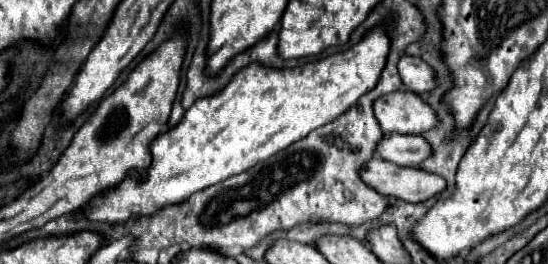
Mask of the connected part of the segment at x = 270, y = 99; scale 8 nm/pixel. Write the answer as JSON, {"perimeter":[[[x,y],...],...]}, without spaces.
{"perimeter":[[[373,29],[369,37],[363,37],[347,51],[293,69],[273,69],[257,61],[249,63],[217,95],[197,99],[177,127],[161,133],[151,143],[153,163],[143,183],[139,183],[137,175],[129,175],[113,191],[91,201],[85,215],[111,223],[127,221],[133,213],[153,215],[165,205],[185,201],[195,191],[247,171],[345,113],[349,105],[377,85],[387,55],[389,37],[385,37],[385,29]]]}

